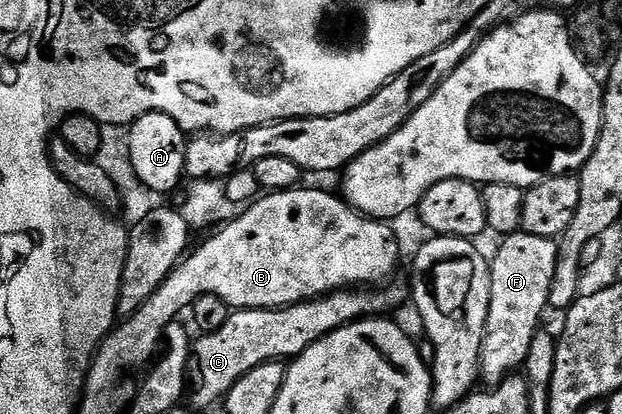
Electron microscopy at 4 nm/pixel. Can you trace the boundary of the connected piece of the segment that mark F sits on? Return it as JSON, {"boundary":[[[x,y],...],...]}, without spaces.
{"boundary":[[[521,231],[509,234],[503,241],[490,261],[490,306],[478,368],[481,384],[486,387],[498,385],[525,366],[528,347],[532,347],[532,339],[540,331],[542,312],[547,312],[550,303],[558,254],[554,241]]]}

